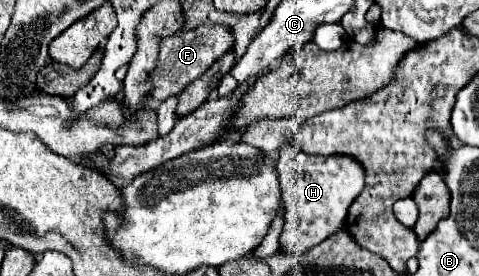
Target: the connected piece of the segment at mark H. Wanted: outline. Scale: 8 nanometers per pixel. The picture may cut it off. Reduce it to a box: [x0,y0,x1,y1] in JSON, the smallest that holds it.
[277,144,365,256]

